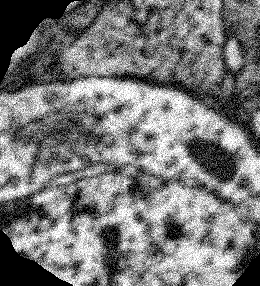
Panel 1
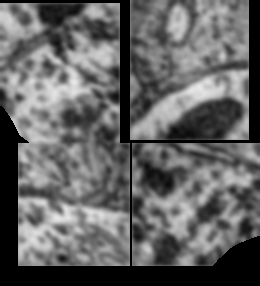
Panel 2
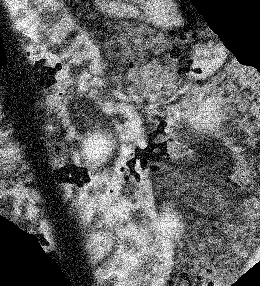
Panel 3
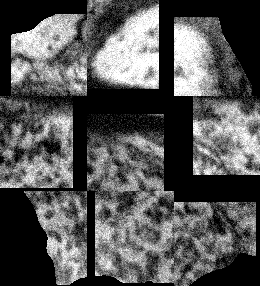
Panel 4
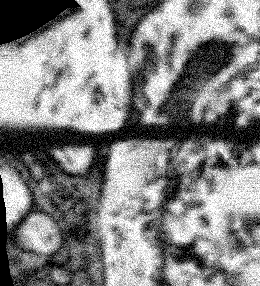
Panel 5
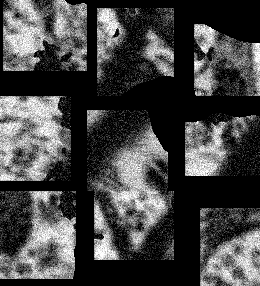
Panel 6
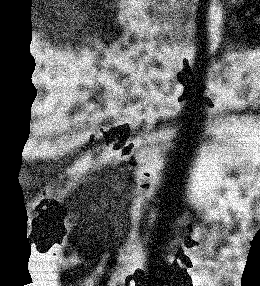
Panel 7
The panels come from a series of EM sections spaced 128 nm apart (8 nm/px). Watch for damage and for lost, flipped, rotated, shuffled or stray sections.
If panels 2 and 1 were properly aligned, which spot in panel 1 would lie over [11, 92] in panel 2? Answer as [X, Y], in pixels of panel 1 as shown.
[241, 248]

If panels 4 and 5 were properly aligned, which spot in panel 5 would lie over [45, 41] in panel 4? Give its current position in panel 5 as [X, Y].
[24, 198]

